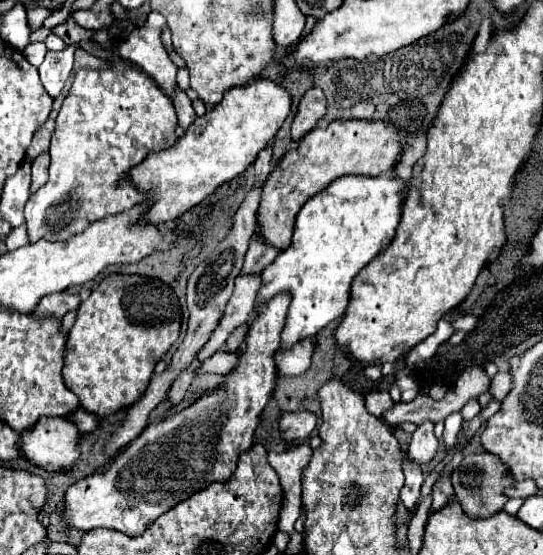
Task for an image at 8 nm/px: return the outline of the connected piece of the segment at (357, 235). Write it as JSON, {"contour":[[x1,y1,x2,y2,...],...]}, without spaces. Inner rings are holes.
{"contour":[[343,176,307,200,299,210,293,242,261,272,261,288,255,298,255,308,261,308,281,292,291,296,287,322,281,332,281,350,289,350,297,342,313,338,319,330,345,314,351,300,353,278,383,252,395,236,403,204,401,192,405,188,405,180,391,176]]}

